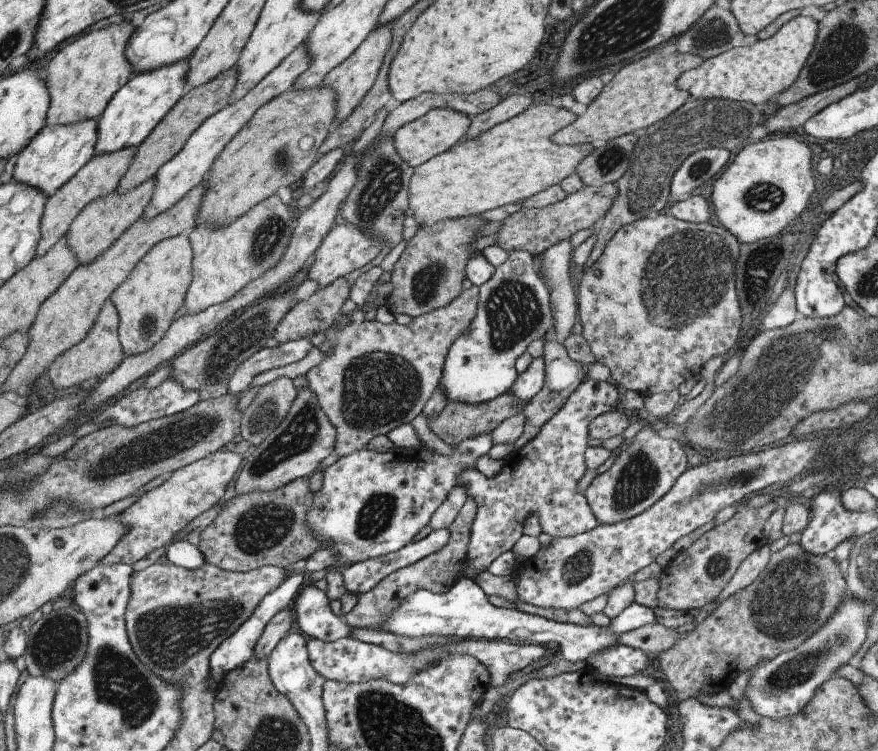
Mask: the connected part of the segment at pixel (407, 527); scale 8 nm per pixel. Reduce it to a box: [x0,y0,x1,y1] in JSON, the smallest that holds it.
[306,433,490,600]

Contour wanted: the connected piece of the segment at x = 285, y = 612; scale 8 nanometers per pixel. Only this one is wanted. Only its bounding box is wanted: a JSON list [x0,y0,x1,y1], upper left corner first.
[254,607,295,660]

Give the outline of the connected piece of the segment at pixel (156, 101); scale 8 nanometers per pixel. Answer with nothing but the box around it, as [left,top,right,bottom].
[94,59,189,156]

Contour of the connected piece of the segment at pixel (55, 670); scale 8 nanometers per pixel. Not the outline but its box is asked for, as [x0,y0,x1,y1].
[22,605,88,683]

